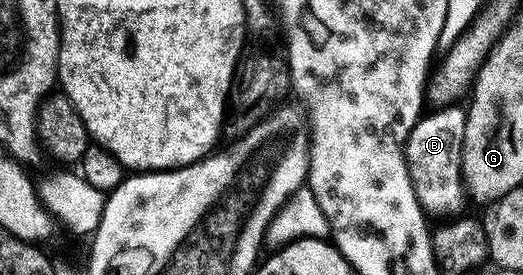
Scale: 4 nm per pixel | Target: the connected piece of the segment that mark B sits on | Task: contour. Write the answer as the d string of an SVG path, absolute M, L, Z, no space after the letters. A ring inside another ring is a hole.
M461 106L445 107L434 115L426 114L417 120L405 144L405 158L408 161L415 197L419 201L421 210L430 216L447 217L461 213L464 212L461 210L464 209L465 203L467 204L465 181L461 177L465 112L466 108Z

